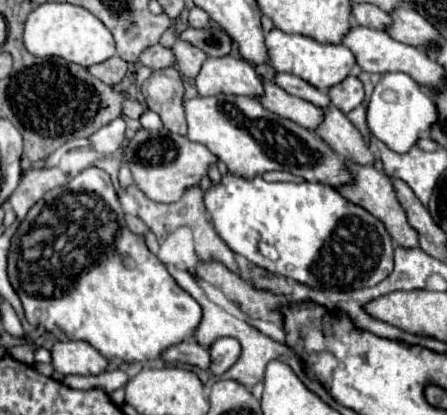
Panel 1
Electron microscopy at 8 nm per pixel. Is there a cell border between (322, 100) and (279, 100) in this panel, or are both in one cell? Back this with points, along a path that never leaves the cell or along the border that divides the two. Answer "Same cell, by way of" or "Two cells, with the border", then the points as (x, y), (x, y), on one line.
Two cells, with the border (269, 78), (273, 85), (284, 89), (289, 95), (301, 97), (301, 99), (310, 101), (313, 105), (318, 105), (320, 108), (328, 108)

